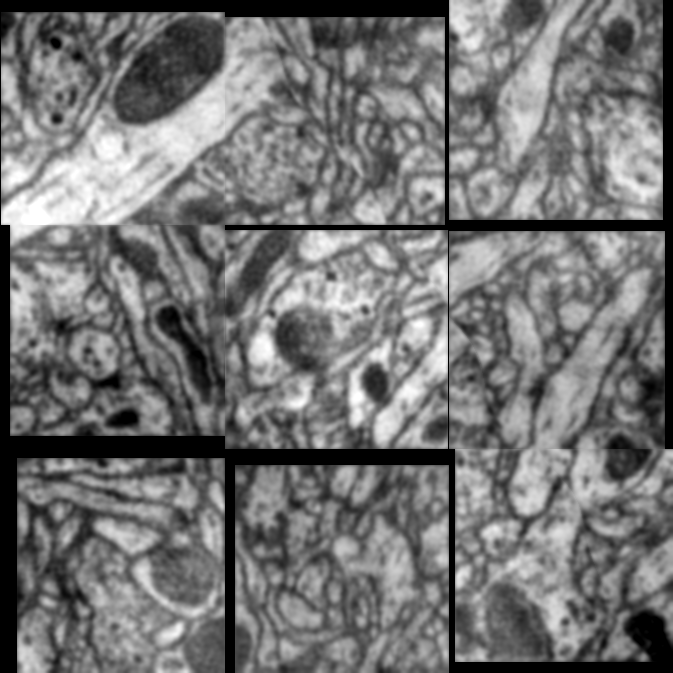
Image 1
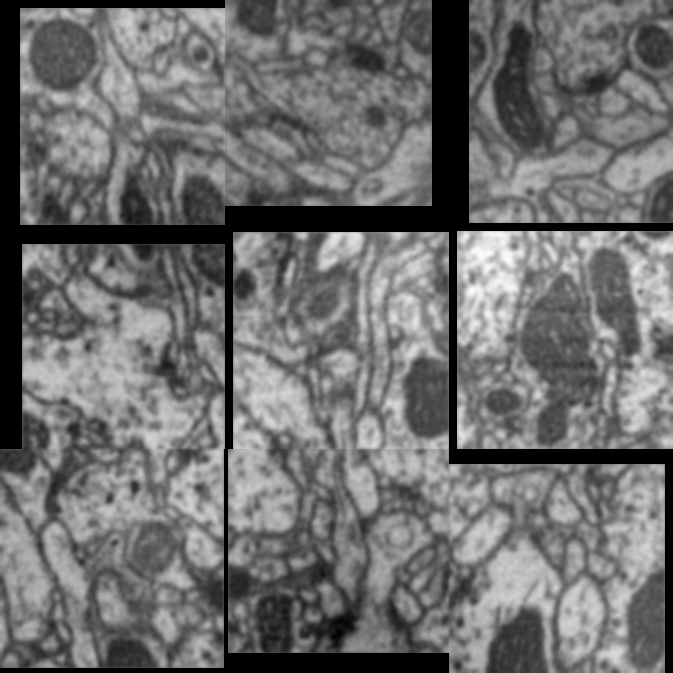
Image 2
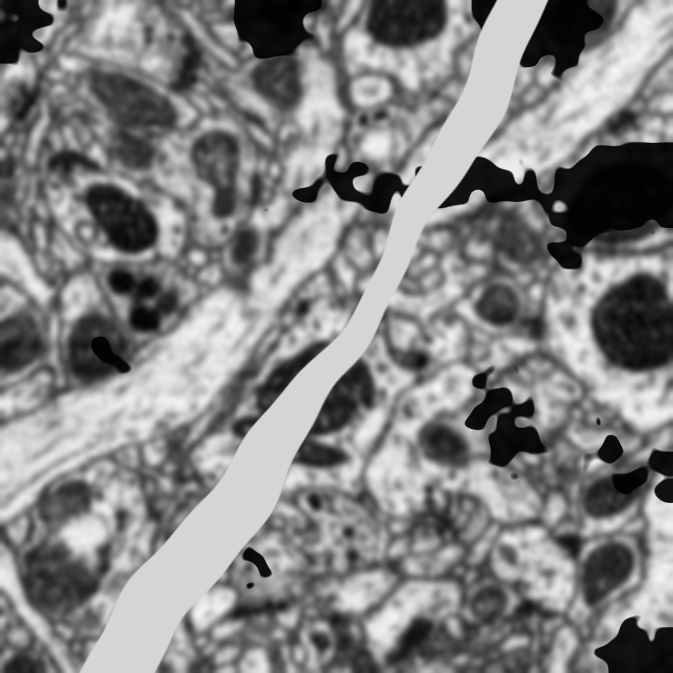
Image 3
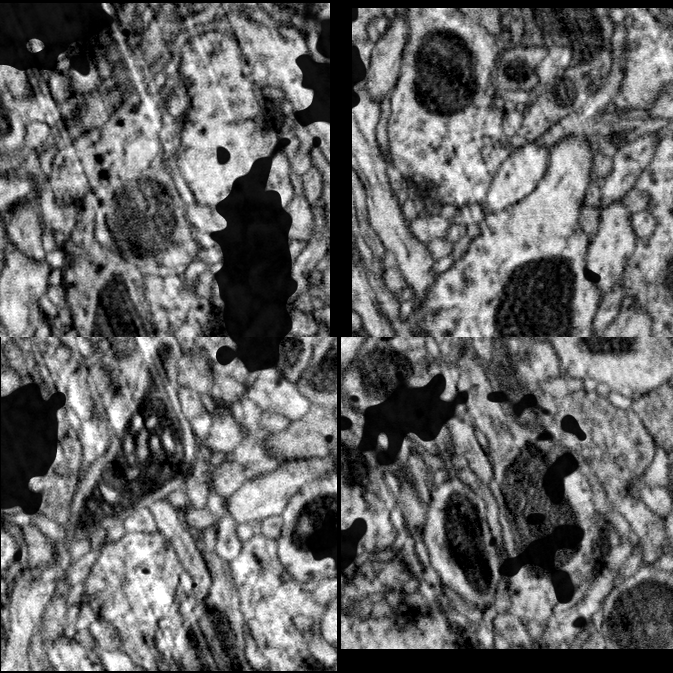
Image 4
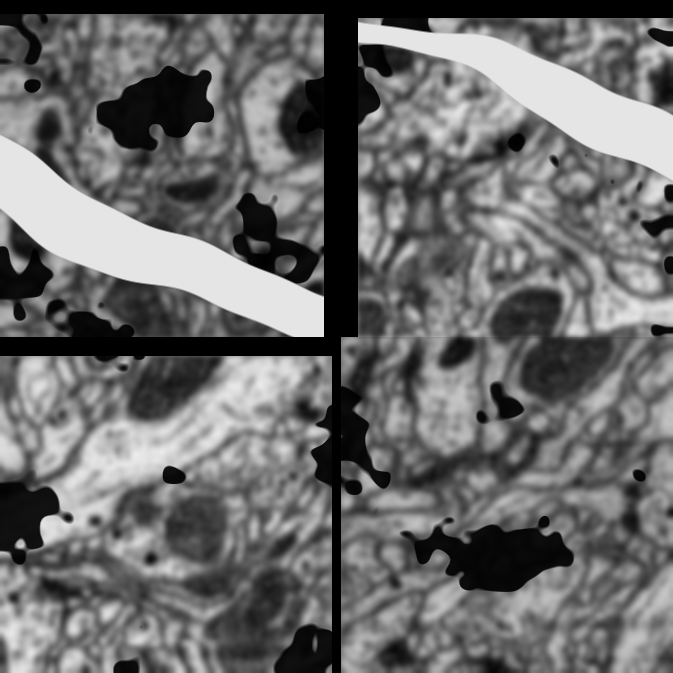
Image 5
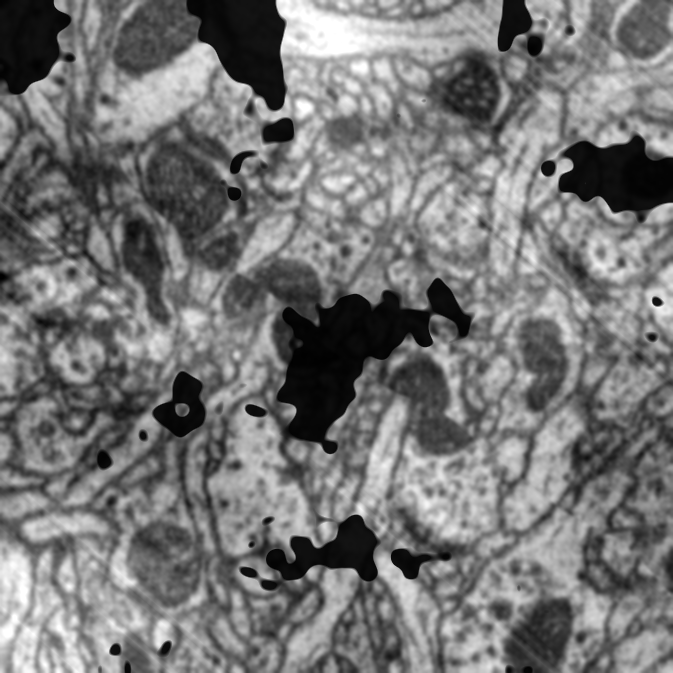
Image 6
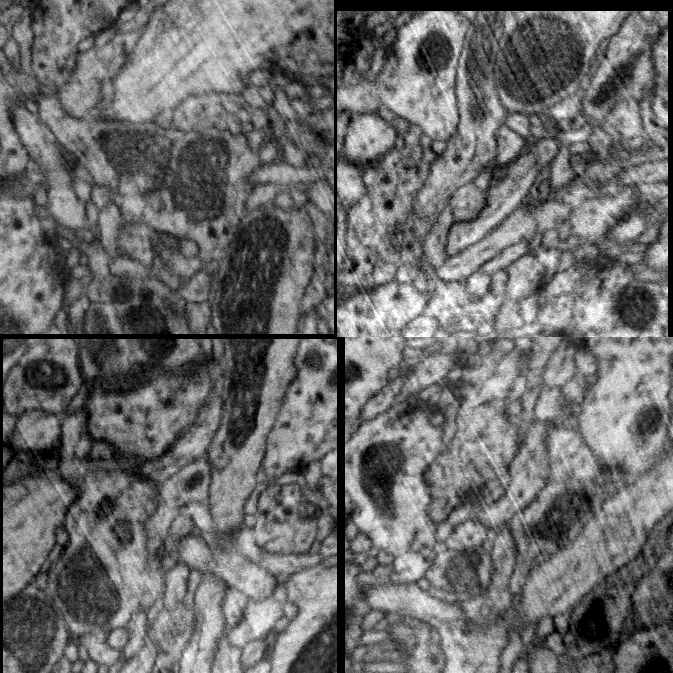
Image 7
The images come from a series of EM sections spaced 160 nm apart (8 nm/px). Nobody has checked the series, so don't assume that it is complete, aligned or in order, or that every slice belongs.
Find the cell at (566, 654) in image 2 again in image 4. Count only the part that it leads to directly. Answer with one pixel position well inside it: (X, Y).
(607, 257)

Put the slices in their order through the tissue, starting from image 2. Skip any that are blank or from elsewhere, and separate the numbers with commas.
2, 4, 6, 1, 5, 7, 3

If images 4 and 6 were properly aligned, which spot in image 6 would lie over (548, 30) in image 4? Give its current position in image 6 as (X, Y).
(517, 346)

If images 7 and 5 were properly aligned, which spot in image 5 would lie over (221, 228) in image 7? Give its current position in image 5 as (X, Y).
(223, 577)

